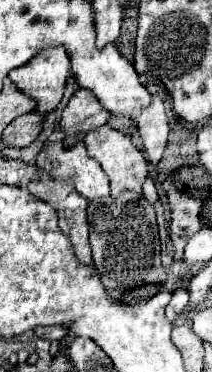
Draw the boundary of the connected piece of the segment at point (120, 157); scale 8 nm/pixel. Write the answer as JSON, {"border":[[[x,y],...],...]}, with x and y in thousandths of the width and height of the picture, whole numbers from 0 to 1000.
{"border":[[[491,336],[491,341],[462,341],[453,352],[425,352],[396,368],[396,390],[415,401],[415,417],[434,427],[453,427],[472,438],[472,449],[491,454],[491,465],[509,470],[519,503],[528,503],[528,530],[557,530],[575,513],[670,519],[670,492],[698,476],[698,433],[642,401],[642,390],[623,384],[623,374],[604,363],[528,347],[519,336]]]}

